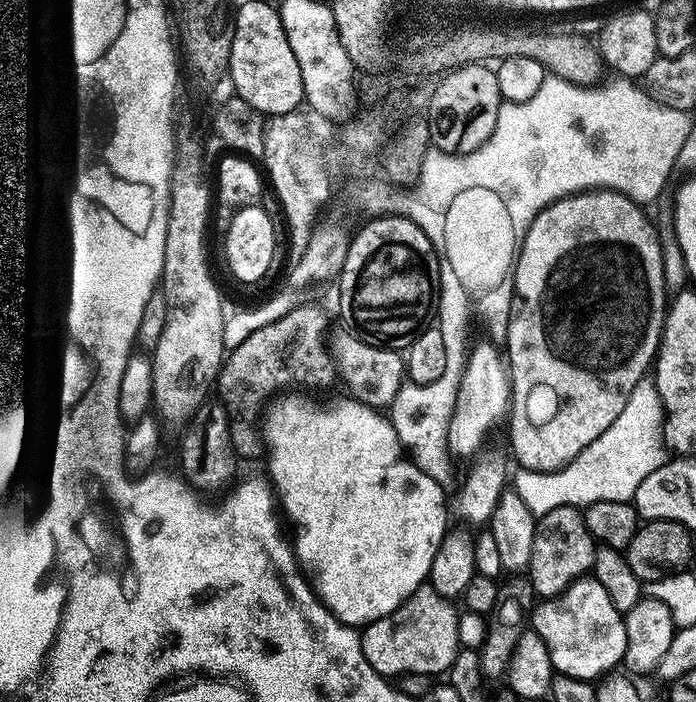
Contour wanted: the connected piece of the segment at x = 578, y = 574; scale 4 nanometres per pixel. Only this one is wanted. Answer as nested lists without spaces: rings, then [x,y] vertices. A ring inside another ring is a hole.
[[[558,506],[539,517],[534,534],[534,550],[530,550],[530,562],[526,569],[533,593],[540,598],[558,596],[575,580],[587,577],[592,571],[597,547],[579,507]]]

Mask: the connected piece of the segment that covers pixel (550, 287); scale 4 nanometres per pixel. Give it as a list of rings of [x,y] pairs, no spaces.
[[[589,190],[589,191],[587,191],[587,192],[582,192],[582,193],[579,193],[579,194],[577,194],[577,195],[575,195],[575,196],[567,196],[567,197],[566,197],[566,198],[562,198],[562,199],[561,199],[561,200],[556,200],[556,201],[554,201],[554,203],[552,203],[552,204],[551,204],[551,205],[550,205],[550,206],[546,206],[546,207],[545,207],[545,208],[544,208],[544,209],[543,209],[543,210],[541,210],[541,212],[539,212],[539,214],[538,214],[538,215],[537,215],[537,216],[535,216],[535,217],[534,217],[534,219],[533,219],[533,220],[532,220],[532,224],[531,224],[531,226],[529,226],[529,227],[528,227],[528,232],[527,232],[527,233],[526,233],[526,235],[524,235],[524,239],[523,239],[523,240],[521,240],[521,241],[520,241],[520,254],[519,254],[519,256],[517,256],[517,257],[516,257],[516,270],[515,270],[515,273],[514,273],[514,295],[513,295],[513,298],[512,298],[512,312],[511,312],[511,314],[509,314],[509,316],[508,316],[508,335],[507,335],[507,337],[506,337],[506,345],[507,345],[507,344],[508,344],[508,352],[507,352],[507,348],[506,348],[506,360],[507,360],[507,363],[508,363],[508,364],[509,364],[509,365],[510,365],[510,383],[511,383],[511,386],[512,386],[512,399],[511,399],[511,403],[512,403],[512,404],[513,404],[513,405],[515,405],[515,407],[516,407],[516,404],[517,404],[517,406],[518,406],[518,407],[520,407],[520,416],[521,416],[521,418],[522,418],[522,419],[524,419],[524,420],[512,420],[512,421],[510,421],[510,422],[509,422],[509,424],[508,424],[508,436],[509,436],[509,438],[510,438],[510,439],[512,439],[512,452],[513,452],[513,453],[512,453],[512,452],[511,452],[511,455],[512,455],[512,456],[513,456],[513,457],[514,457],[514,460],[515,460],[515,456],[514,456],[514,455],[516,455],[516,460],[517,460],[517,462],[518,462],[518,463],[520,463],[520,465],[519,465],[519,467],[520,467],[520,468],[521,468],[521,469],[524,469],[524,470],[527,470],[527,471],[529,471],[529,472],[559,472],[559,471],[560,471],[560,469],[562,469],[562,468],[565,468],[565,466],[566,466],[566,465],[568,465],[568,463],[570,463],[570,462],[571,462],[571,461],[572,461],[572,460],[573,460],[573,459],[574,459],[574,458],[578,458],[578,454],[582,454],[582,450],[586,450],[586,449],[587,449],[587,448],[588,448],[588,447],[589,447],[589,446],[590,446],[590,442],[594,442],[594,438],[598,438],[598,437],[599,437],[599,436],[601,436],[601,434],[602,434],[602,433],[604,433],[604,431],[605,431],[605,430],[610,430],[610,425],[612,425],[612,424],[613,424],[613,423],[614,423],[614,418],[618,418],[618,414],[622,414],[622,410],[623,410],[623,408],[625,408],[625,406],[626,406],[626,398],[630,398],[630,394],[631,394],[631,393],[632,393],[632,391],[633,391],[633,390],[634,390],[634,386],[638,386],[638,382],[639,382],[639,381],[640,381],[640,380],[642,380],[642,379],[645,379],[645,376],[646,376],[646,373],[647,373],[647,372],[644,372],[644,371],[646,371],[646,370],[647,370],[647,368],[648,368],[648,371],[649,371],[649,369],[651,369],[651,368],[652,368],[652,367],[653,367],[653,364],[654,364],[654,361],[655,361],[655,359],[656,359],[656,357],[657,357],[657,355],[658,355],[658,349],[659,349],[659,347],[660,347],[660,336],[661,336],[661,334],[663,334],[663,332],[664,332],[664,317],[665,317],[665,315],[666,315],[666,296],[665,296],[665,300],[664,300],[664,295],[666,295],[666,289],[665,289],[665,287],[664,287],[664,280],[663,280],[663,258],[662,258],[662,250],[661,250],[661,249],[660,249],[660,238],[659,238],[659,234],[658,234],[658,232],[657,232],[657,225],[656,225],[656,224],[655,224],[655,223],[653,223],[653,221],[652,221],[652,220],[651,220],[651,222],[650,222],[650,221],[648,221],[648,216],[647,216],[647,214],[646,214],[646,213],[644,213],[644,212],[643,212],[643,210],[642,210],[642,209],[640,209],[640,208],[643,208],[643,207],[641,207],[641,205],[640,205],[640,204],[639,204],[639,203],[637,203],[637,201],[635,201],[635,200],[631,200],[631,198],[630,198],[630,197],[629,197],[629,196],[623,196],[623,195],[622,195],[622,194],[621,194],[621,192],[609,192],[609,191],[607,191],[607,190]]]

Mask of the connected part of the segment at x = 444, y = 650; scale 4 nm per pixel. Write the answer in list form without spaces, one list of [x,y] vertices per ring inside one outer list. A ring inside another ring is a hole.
[[[425,582],[410,598],[398,606],[386,618],[378,618],[363,629],[360,641],[366,654],[366,662],[374,666],[379,676],[393,678],[413,672],[416,676],[436,676],[447,673],[460,653],[459,620],[461,613],[449,597],[438,594]]]

